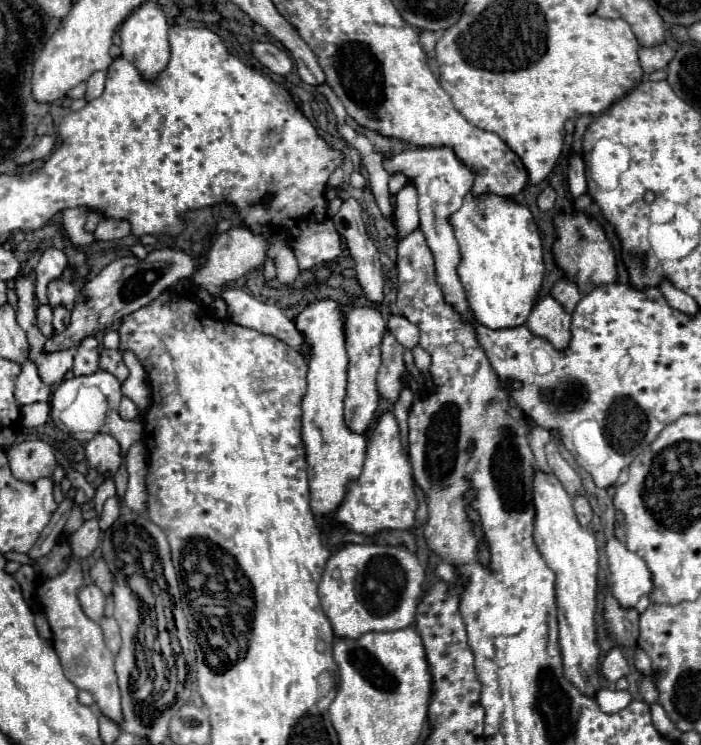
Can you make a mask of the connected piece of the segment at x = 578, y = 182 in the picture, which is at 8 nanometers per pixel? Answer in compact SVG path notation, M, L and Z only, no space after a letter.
M571 155L569 157L569 193L573 199L581 197L587 191L587 177L585 177L585 161L581 155Z

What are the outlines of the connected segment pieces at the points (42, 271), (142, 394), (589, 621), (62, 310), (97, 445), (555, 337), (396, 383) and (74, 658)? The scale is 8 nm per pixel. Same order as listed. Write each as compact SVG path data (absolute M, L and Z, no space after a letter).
M49 247L43 251L41 259L39 259L39 265L35 267L35 273L37 273L37 301L41 305L47 303L47 283L61 277L61 273L65 271L67 267L67 257L61 249L55 249L55 247Z
M123 351L123 361L129 367L131 375L121 385L121 391L123 391L125 397L129 397L131 401L135 401L135 405L139 409L147 409L149 403L151 403L151 391L149 391L149 385L145 381L145 371L139 365L139 359L135 357L135 353L131 353L131 351Z
M537 471L533 481L535 501L535 543L545 563L555 571L557 583L557 619L559 619L559 647L563 657L565 677L587 697L599 691L599 645L597 645L597 569L599 553L595 535L579 525L573 511L573 497L563 489L557 477Z
M63 305L55 307L53 309L53 327L55 327L55 333L61 333L67 325L69 325L69 319L71 319L71 311Z
M97 433L85 447L85 457L91 469L97 473L111 471L115 473L121 465L121 455L119 455L119 443L107 435L107 433Z
M545 295L531 311L527 327L531 333L545 337L555 349L565 349L571 339L571 313L567 313L551 295Z
M387 331L383 337L381 351L383 351L383 363L381 363L379 375L377 375L377 389L383 399L395 403L399 399L399 391L401 391L401 377L407 371L405 363L403 363L403 347Z
M69 559L69 565L63 573L59 573L47 581L42 581L38 585L41 586L36 588L35 595L37 595L39 603L43 605L47 621L51 625L53 649L59 655L65 677L77 689L89 691L93 695L97 707L101 709L101 713L107 715L109 719L113 719L115 723L119 723L121 721L121 695L119 695L119 687L117 687L117 675L113 669L113 653L105 647L101 627L83 613L83 609L77 601L79 587L83 585L79 561Z

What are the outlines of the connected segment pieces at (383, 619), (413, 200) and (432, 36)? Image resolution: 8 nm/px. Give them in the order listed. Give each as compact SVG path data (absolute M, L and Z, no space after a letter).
M345 545L335 551L319 583L319 599L335 635L355 639L369 631L395 631L413 625L425 569L405 545Z
M407 183L395 197L395 233L397 239L407 237L419 227L417 213L417 191L411 183Z
M423 31L423 33L421 33L421 47L423 47L423 51L425 51L429 57L435 55L435 53L433 53L435 43L437 43L437 33L433 33L433 31Z

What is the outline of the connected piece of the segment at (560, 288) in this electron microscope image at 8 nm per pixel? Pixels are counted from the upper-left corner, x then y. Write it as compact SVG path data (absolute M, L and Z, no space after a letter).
M559 279L553 289L551 289L551 295L567 309L567 311L573 311L577 301L581 299L581 293L579 293L579 287L569 281L569 279Z

